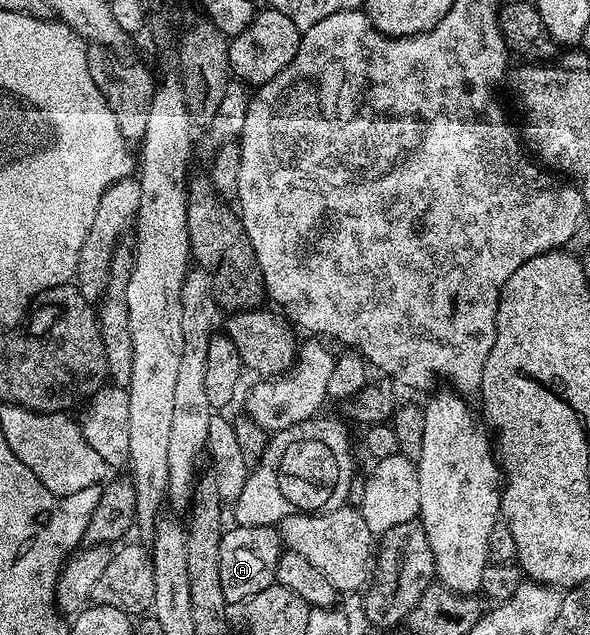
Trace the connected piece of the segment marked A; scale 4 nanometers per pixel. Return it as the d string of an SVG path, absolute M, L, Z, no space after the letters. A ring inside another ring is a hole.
M235 524L234 529L227 528L220 539L220 591L227 603L245 603L252 595L264 591L269 585L276 582L276 567L280 563L280 555L284 551L282 536L272 525L240 525Z

